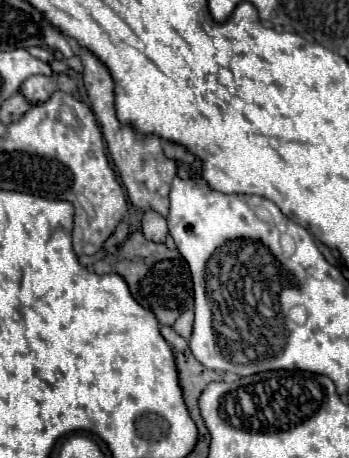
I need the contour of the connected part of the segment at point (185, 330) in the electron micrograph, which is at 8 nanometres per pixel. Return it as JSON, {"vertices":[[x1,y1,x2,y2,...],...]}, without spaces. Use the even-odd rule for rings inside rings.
{"vertices":[[184,311,184,313,176,319,176,323,172,325,172,329,174,329,178,335,182,335,182,337,190,337,190,333,192,333,192,321,194,321,194,313,192,313,192,311]]}

